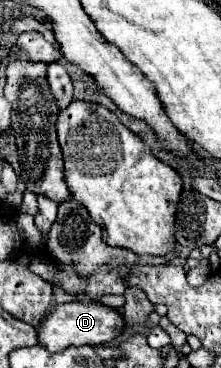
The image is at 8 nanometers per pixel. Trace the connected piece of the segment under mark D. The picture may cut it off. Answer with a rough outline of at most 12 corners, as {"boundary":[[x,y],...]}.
{"boundary":[[99,302],[53,306],[37,328],[49,352],[97,346],[123,330]]}

